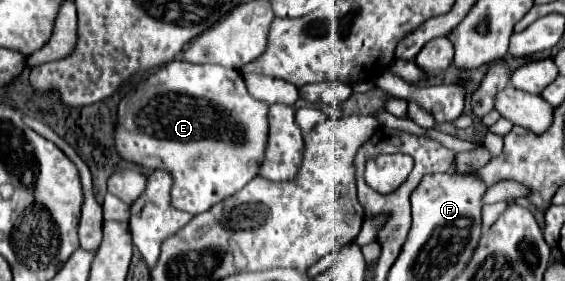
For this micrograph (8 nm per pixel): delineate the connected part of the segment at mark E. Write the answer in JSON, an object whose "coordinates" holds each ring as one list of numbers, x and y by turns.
{"coordinates":[[180,59,170,61,168,65,162,65,154,75,150,75,146,81,138,83,136,89,132,89,118,105,118,119,116,119,116,129,114,129,114,149,116,153,138,165,140,169,146,171,156,171,156,169,164,169,168,171,168,175,172,177,172,207,180,209,180,211,188,211,192,215,196,213,204,213,206,209,210,209,212,205,216,205,218,201,238,193,250,179,254,179,258,175,258,167,264,159,264,151,266,151,266,139,268,139,268,105,262,101,256,101,254,97,250,97,244,77,236,71,236,69,226,69,220,65,194,65,194,63,186,63]]}

